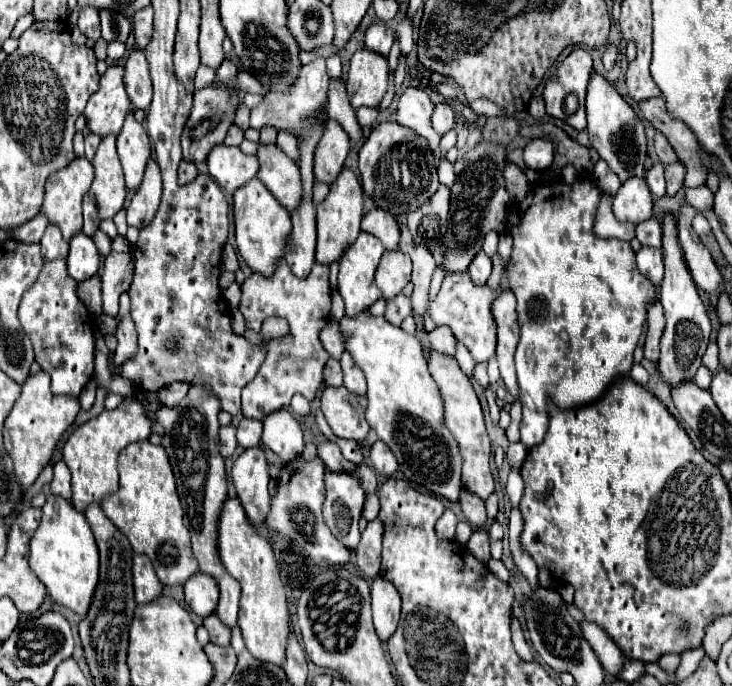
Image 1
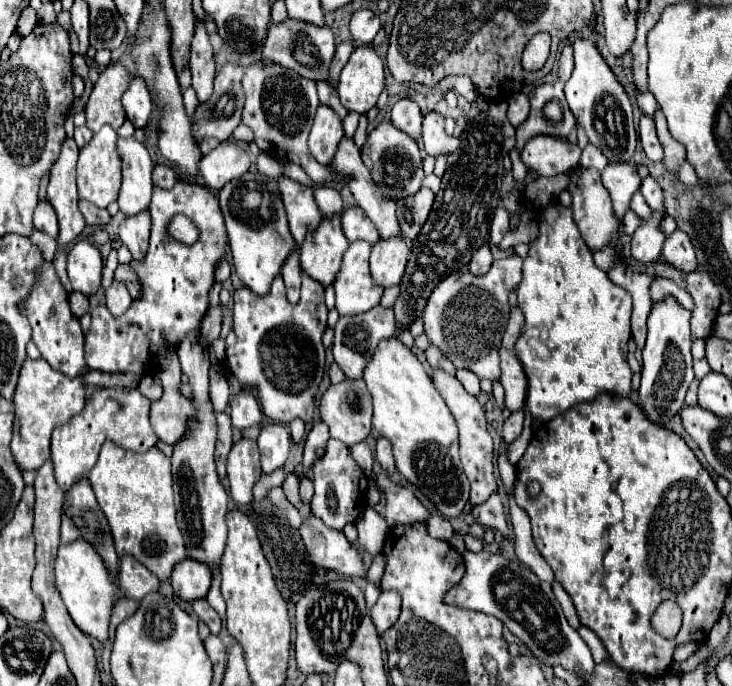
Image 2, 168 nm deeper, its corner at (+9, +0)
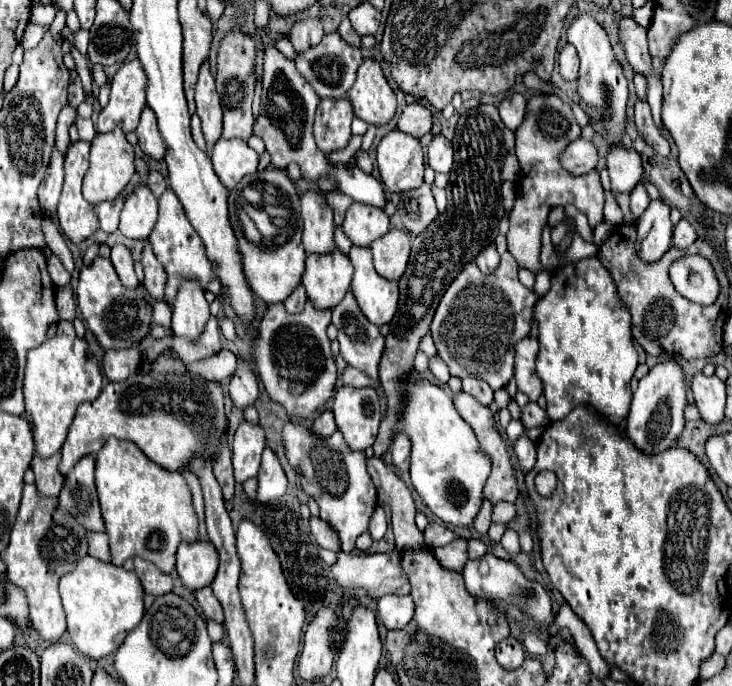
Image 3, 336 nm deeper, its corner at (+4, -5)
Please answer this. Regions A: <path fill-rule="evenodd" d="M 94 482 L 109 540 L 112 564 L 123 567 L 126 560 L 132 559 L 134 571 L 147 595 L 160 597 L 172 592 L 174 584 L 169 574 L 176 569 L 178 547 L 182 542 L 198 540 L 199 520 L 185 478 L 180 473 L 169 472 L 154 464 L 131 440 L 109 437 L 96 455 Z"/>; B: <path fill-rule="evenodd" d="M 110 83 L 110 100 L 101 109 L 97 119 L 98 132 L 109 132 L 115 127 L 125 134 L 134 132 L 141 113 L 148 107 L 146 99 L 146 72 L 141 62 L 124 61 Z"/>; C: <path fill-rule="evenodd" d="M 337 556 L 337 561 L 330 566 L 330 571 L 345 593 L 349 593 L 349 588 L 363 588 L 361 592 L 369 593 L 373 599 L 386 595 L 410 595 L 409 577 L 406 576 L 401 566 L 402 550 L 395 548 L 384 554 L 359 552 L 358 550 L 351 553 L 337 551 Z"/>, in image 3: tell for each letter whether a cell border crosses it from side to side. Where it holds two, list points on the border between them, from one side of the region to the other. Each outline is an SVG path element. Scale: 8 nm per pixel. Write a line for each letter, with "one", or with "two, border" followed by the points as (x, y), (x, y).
A: two, border (132, 559), (135, 556), (146, 559), (168, 575)
B: one
C: one

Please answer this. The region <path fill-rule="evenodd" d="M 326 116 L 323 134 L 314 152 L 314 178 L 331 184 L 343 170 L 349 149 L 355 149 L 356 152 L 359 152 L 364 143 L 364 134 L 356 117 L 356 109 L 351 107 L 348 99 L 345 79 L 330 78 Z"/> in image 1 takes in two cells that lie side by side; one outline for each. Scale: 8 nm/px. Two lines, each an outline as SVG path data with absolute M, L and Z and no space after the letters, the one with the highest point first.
M330 78L326 116L343 127L349 136L350 149L359 152L364 143L364 134L356 117L356 109L350 105L345 79Z
M333 119L325 120L322 137L314 152L314 178L331 184L343 170L350 149L349 136Z

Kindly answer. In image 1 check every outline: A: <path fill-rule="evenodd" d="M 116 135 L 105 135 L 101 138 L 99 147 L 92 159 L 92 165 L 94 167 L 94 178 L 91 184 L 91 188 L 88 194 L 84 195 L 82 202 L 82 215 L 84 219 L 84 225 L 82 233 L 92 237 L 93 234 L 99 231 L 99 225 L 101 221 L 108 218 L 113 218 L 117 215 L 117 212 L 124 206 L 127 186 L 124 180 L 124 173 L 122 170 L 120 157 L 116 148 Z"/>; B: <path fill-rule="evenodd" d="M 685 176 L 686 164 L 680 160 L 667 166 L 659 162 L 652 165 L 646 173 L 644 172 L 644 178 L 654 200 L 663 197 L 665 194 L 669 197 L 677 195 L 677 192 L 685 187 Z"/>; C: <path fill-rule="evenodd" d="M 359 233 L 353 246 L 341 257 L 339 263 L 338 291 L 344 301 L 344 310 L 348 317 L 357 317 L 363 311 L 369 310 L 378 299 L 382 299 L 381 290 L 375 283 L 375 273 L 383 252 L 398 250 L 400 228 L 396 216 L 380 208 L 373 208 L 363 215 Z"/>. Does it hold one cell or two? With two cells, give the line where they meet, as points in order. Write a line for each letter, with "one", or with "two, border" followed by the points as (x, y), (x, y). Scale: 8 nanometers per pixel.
A: two, border (88, 194), (94, 201), (99, 216), (102, 219)
B: two, border (664, 166), (663, 176), (666, 193)
C: two, border (362, 232), (372, 234), (386, 249)

